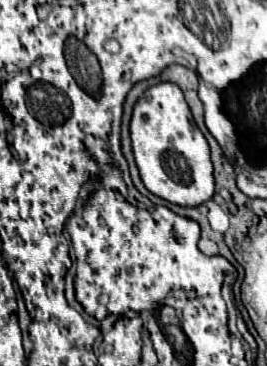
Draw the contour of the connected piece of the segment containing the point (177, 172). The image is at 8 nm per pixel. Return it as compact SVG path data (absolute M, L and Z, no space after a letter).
M164 82L144 92L134 106L130 134L140 178L154 196L186 208L202 206L212 200L216 186L210 146L204 134L196 130L184 94L174 82Z

